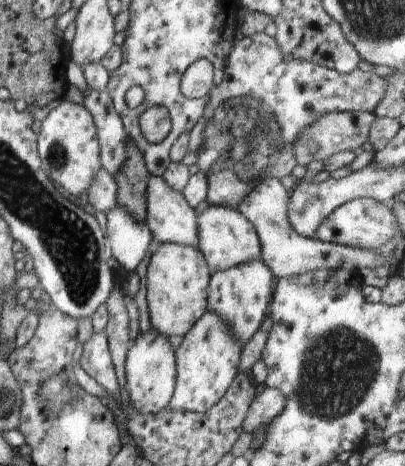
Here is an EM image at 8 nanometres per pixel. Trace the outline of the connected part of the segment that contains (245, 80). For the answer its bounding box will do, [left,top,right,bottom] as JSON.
[189,32,387,208]

